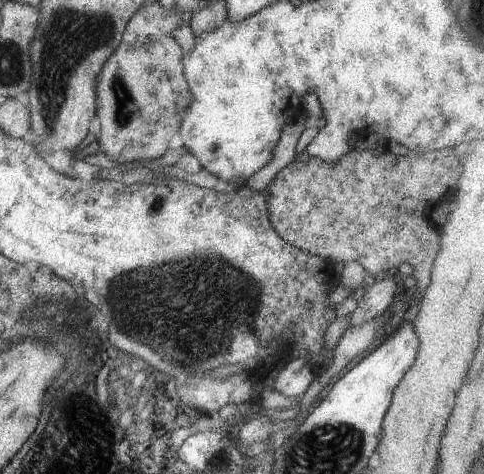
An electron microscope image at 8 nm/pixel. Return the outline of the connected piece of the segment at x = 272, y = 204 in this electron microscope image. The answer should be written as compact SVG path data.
M445 148L426 153L408 152L408 155L394 157L384 149L376 151L346 151L334 165L322 163L322 159L310 157L308 161L292 161L284 169L280 169L271 180L268 191L268 215L274 231L290 245L302 249L310 255L328 259L330 264L360 263L366 274L377 278L401 262L408 262L422 279L418 285L418 301L424 295L430 283L430 271L434 257L438 252L439 233L425 216L431 203L445 200L456 185L456 179L462 175L462 167L458 163L452 148Z

